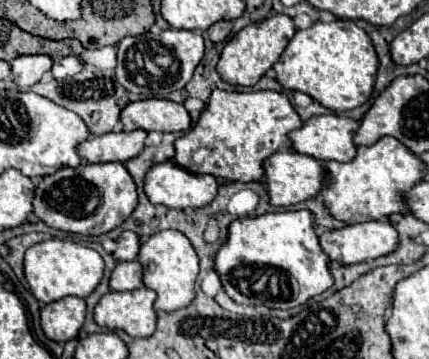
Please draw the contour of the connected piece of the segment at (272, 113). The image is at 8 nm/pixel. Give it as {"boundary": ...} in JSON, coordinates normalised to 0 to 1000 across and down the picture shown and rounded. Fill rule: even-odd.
{"boundary":[[[499,248],[457,348],[406,393],[406,448],[443,482],[485,482],[527,504],[601,504],[615,487],[611,448],[643,421],[671,421],[671,370],[699,348],[699,326],[662,259]],[[466,415],[480,415],[485,437],[457,454],[452,432]]]}

